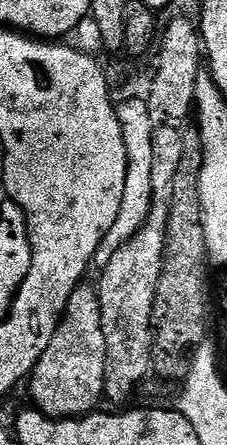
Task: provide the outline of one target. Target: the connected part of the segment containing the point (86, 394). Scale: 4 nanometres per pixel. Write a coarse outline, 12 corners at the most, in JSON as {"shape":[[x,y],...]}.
{"shape":[[95,286],[70,293],[27,380],[54,420],[105,398],[106,333]]}

